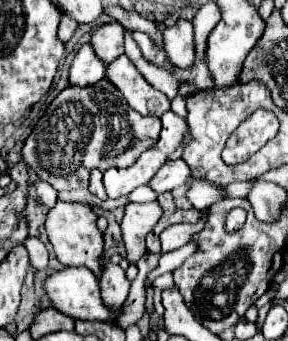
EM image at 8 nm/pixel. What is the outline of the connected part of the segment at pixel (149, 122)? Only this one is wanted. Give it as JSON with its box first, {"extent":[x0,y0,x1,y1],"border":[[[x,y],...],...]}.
{"extent":[22,79,160,191],"border":[[[102,79],[92,87],[66,87],[62,93],[58,93],[58,97],[48,105],[48,109],[24,141],[22,159],[38,173],[40,179],[48,181],[56,191],[86,189],[92,169],[106,171],[110,167],[130,167],[146,149],[156,145],[158,135],[160,119],[144,117],[138,111],[130,109],[122,93],[118,93],[118,89],[108,79]]]}

